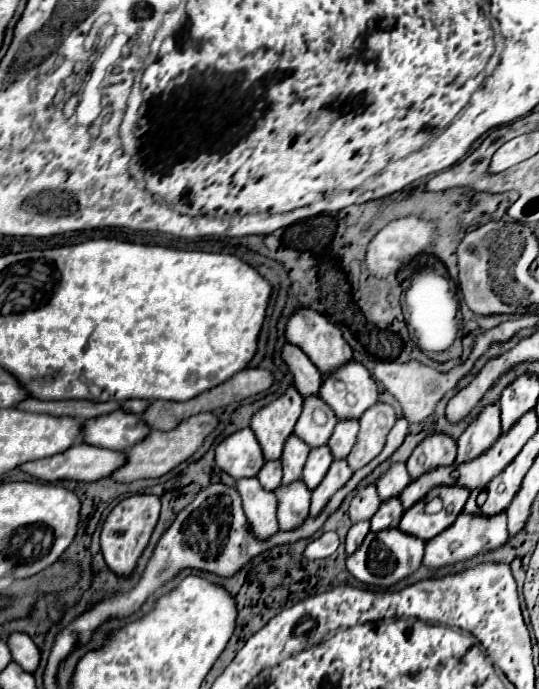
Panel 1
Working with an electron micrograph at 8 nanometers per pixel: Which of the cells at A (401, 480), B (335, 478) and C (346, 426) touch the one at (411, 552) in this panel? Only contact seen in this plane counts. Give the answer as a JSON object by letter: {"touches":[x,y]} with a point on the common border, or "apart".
{"A":"apart","B":"apart","C":"apart"}

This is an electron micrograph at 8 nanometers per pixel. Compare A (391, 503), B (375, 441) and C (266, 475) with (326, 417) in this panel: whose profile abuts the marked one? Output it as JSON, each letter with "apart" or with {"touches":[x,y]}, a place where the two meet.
{"A":"apart","B":"apart","C":"apart"}

